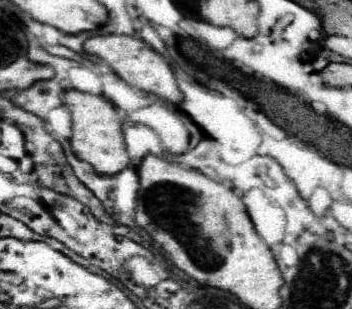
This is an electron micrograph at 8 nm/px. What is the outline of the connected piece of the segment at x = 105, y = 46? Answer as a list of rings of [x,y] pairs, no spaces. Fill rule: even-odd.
[[[93,35],[83,43],[83,49],[89,55],[101,57],[125,83],[129,83],[145,93],[157,95],[169,103],[183,101],[183,93],[175,81],[175,75],[173,75],[169,63],[157,51],[153,51],[143,39],[127,37],[127,35]]]

